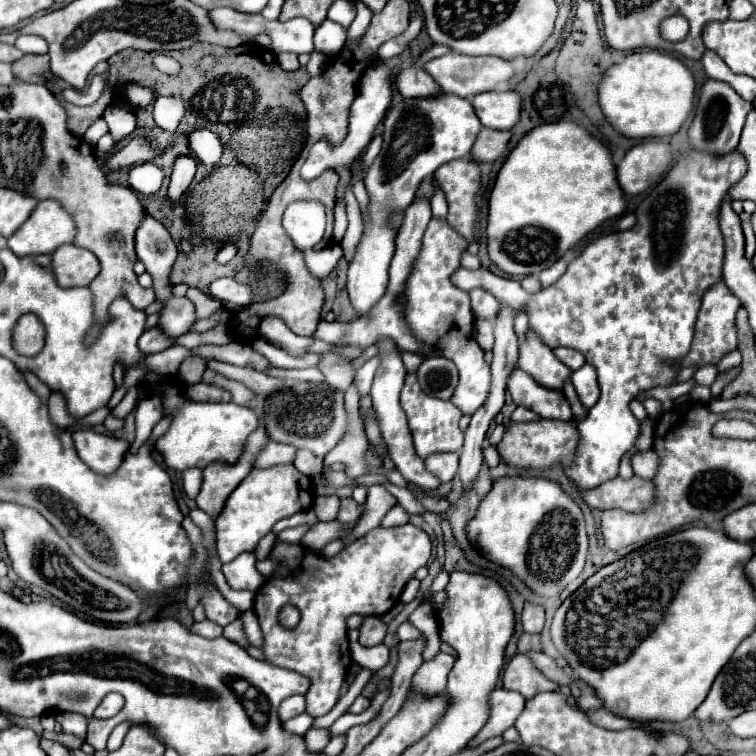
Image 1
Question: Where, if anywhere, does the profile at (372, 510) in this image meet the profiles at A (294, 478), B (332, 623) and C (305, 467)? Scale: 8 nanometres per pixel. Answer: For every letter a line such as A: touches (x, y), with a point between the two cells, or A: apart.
A: apart
B: touches (361, 536)
C: apart

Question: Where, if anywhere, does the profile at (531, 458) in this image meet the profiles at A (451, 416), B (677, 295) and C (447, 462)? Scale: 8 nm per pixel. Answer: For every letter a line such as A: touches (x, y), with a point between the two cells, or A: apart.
A: apart
B: touches (575, 447)
C: apart

